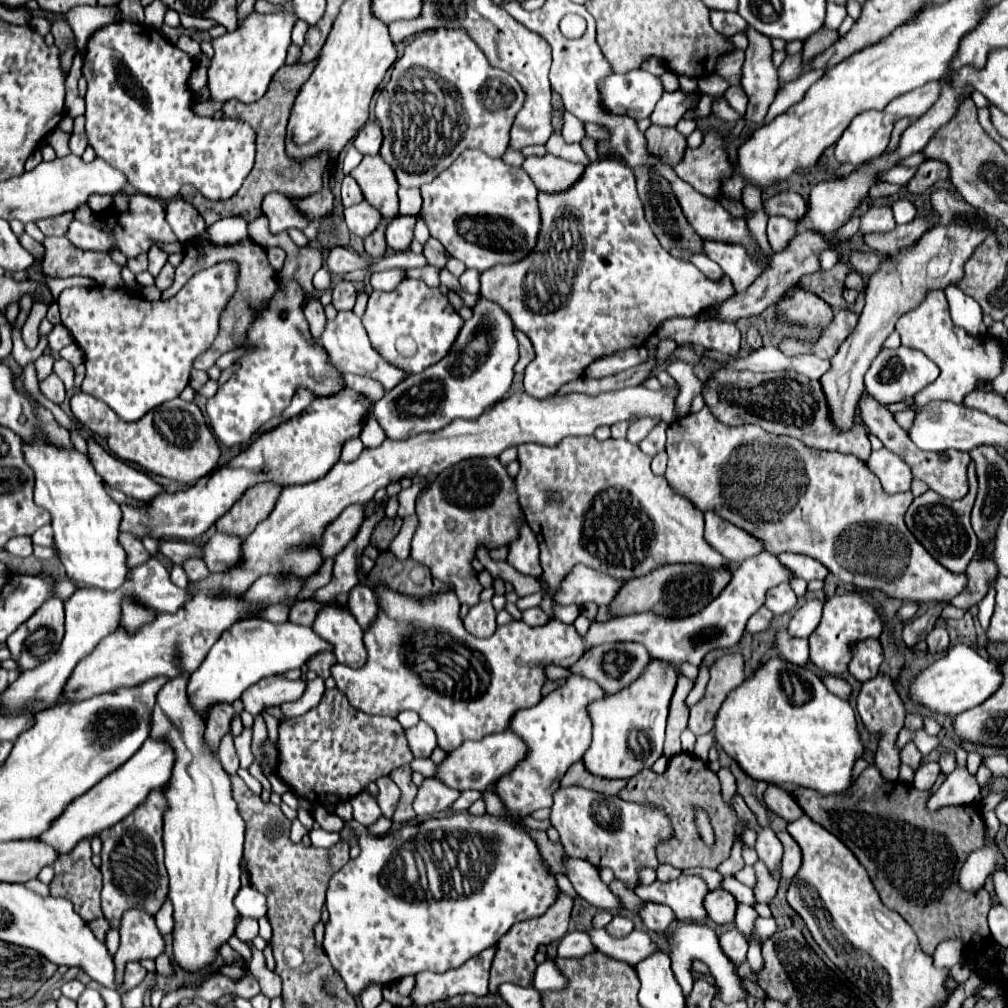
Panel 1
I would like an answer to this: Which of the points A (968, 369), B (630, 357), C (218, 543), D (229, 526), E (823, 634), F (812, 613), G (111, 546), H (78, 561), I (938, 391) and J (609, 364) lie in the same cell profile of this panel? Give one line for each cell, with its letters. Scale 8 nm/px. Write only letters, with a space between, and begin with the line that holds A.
A I
B J
C
D
E
F
G H

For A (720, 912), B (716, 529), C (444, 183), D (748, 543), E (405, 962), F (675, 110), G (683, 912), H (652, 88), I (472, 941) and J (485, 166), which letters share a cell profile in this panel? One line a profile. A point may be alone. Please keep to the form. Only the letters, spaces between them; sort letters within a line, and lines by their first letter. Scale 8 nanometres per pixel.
A
B D
C J
E I
F
G
H

